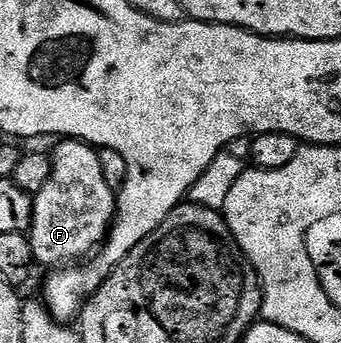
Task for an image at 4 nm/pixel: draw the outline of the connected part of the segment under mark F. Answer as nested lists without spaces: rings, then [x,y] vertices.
[[[66,138],[58,143],[61,144],[51,151],[51,177],[47,177],[47,185],[43,185],[43,189],[39,189],[39,193],[33,196],[33,220],[27,232],[34,260],[48,269],[61,269],[88,260],[108,239],[109,229],[117,214],[117,195],[103,177],[97,151],[90,144],[76,139]]]

